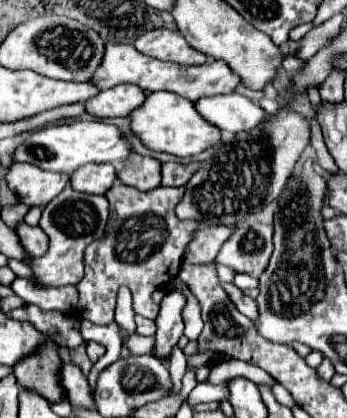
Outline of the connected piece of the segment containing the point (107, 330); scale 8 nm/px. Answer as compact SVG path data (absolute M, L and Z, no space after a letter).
M80 319L80 333L84 341L96 341L100 345L106 347L106 355L92 367L87 379L91 386L92 393L96 389L96 381L98 373L102 371L102 367L108 367L110 363L114 363L120 357L120 349L122 349L122 341L118 335L118 325L110 323L110 325L94 325L88 319Z

